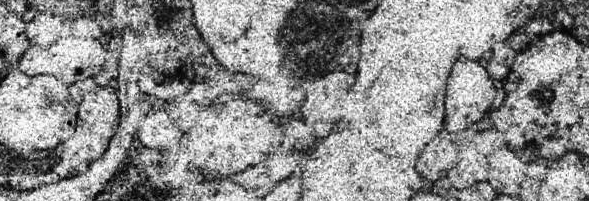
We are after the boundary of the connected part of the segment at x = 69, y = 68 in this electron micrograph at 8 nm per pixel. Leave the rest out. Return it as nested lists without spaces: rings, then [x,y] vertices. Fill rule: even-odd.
[[[75,35],[69,37],[59,37],[59,41],[47,49],[31,45],[29,51],[21,57],[21,71],[27,75],[37,75],[37,73],[47,73],[59,77],[65,85],[73,85],[75,81],[81,81],[85,77],[95,75],[105,59],[105,51],[97,41],[91,39],[79,39]]]

